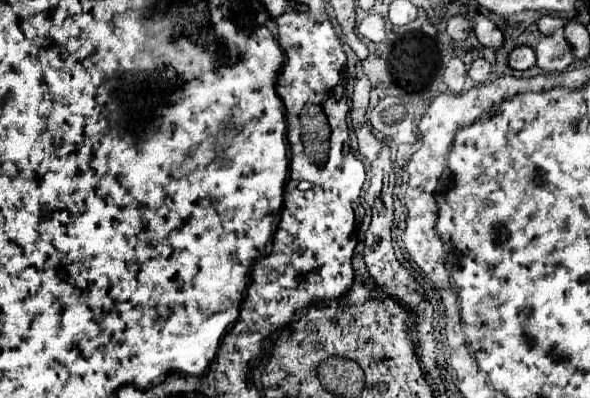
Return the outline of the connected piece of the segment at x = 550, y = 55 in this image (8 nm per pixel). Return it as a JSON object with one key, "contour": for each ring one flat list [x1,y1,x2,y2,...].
{"contour":[[554,31,552,35,542,37,540,43,534,47,534,53,536,53,536,65,546,73,564,71,574,59,562,31]]}

